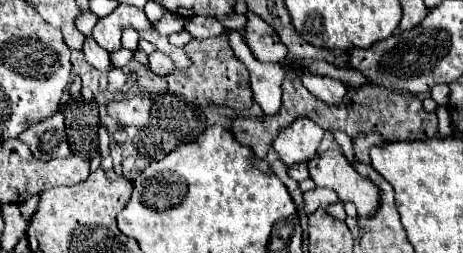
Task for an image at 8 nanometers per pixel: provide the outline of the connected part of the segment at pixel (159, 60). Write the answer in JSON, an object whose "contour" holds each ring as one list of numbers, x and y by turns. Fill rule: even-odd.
{"contour":[[158,50,148,54,148,64,150,64,150,70,154,74,158,74,158,76,166,76,166,74,170,74,174,70,172,60,168,56,164,56,162,52,158,52]]}

